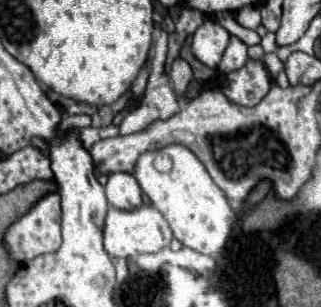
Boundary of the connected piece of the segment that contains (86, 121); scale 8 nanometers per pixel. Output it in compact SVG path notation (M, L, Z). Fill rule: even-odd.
M64 116L60 126L58 126L58 132L62 130L68 130L68 128L82 128L82 126L90 126L90 116Z

